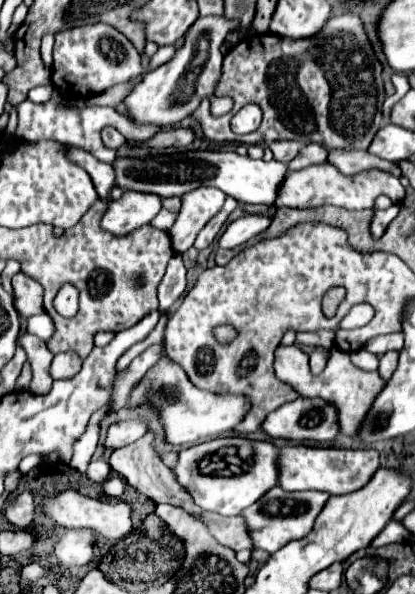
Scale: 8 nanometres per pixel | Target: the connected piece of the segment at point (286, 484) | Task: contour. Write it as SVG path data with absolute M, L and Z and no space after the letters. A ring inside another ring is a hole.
M290 445L280 449L278 455L278 487L284 491L326 491L330 495L346 495L350 491L362 489L376 469L378 451L374 449L322 449L322 447L304 447L304 445Z

